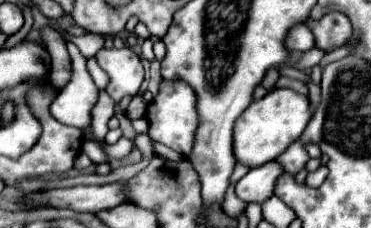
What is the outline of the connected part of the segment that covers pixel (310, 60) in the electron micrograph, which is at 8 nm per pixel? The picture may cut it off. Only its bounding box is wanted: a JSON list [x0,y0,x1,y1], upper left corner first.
[296,49,326,69]

